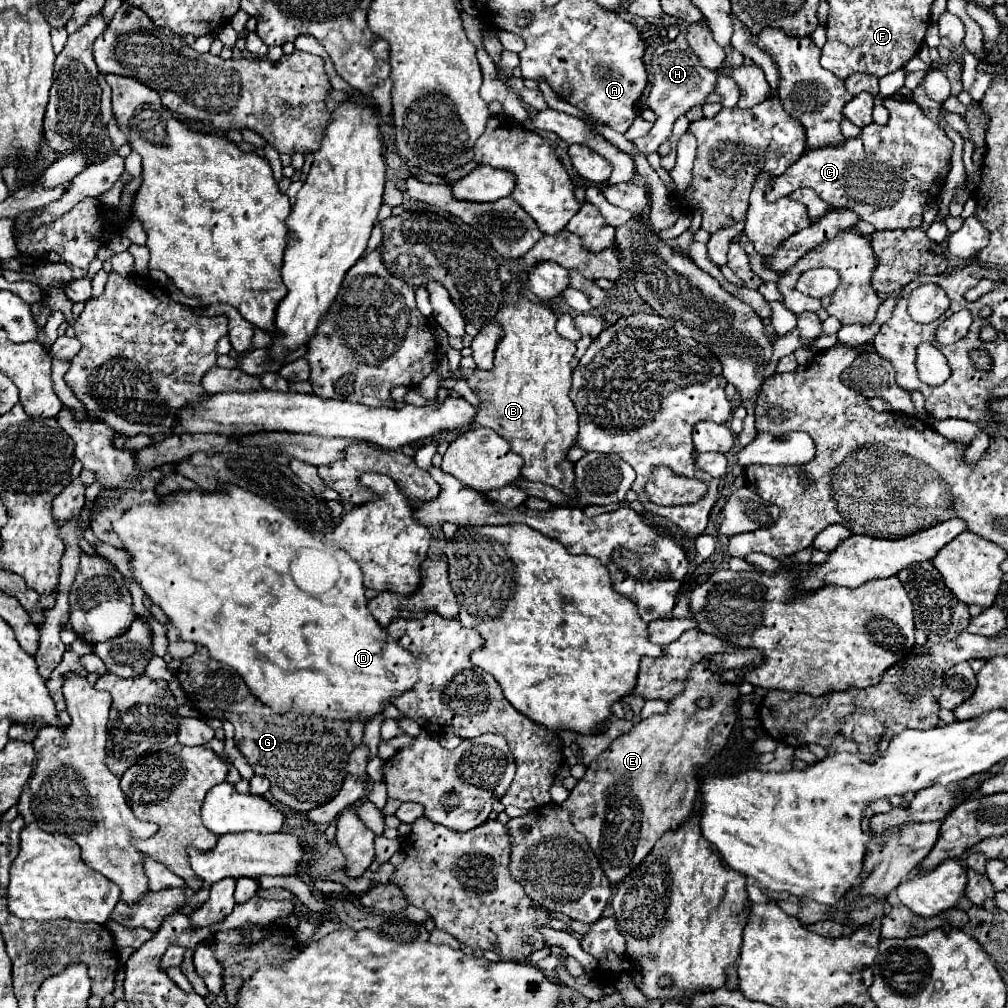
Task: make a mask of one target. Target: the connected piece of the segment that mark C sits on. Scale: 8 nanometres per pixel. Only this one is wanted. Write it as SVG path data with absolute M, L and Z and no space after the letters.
M885 97L883 105L889 111L887 125L865 125L859 137L845 139L843 145L823 145L819 149L807 151L797 163L793 163L783 175L775 177L767 187L767 199L777 201L799 187L811 187L817 195L837 209L851 209L859 219L871 223L875 229L915 229L921 227L923 211L927 201L935 201L943 189L945 169L951 163L953 143L943 129L925 113L913 99L895 99Z

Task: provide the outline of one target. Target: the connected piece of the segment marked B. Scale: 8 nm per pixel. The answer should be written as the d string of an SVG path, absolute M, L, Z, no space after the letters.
M527 297L503 303L493 321L503 327L493 369L483 373L477 369L461 369L463 379L481 401L477 407L477 423L497 431L523 457L523 477L571 493L575 491L573 463L565 461L565 453L579 429L577 411L569 399L575 343L557 333L557 315L551 305L535 303Z

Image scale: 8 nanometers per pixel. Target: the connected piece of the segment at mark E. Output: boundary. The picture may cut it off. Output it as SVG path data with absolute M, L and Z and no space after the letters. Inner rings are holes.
M697 663L685 683L685 691L677 695L669 703L669 711L665 715L653 715L643 721L639 721L629 733L617 737L607 751L603 751L591 767L587 767L583 779L575 785L569 799L561 803L563 809L571 813L571 823L579 833L583 833L589 841L589 847L593 849L595 857L599 859L603 871L607 873L609 881L617 885L627 873L651 853L655 847L655 841L667 831L675 831L681 823L685 823L695 807L697 799L697 777L699 769L717 755L731 735L731 729L735 725L737 713L735 713L735 699L739 697L739 691L735 685L723 685L723 679L719 675L713 675L707 667L707 663ZM709 697L713 705L709 709L699 709L695 705L695 699Z

